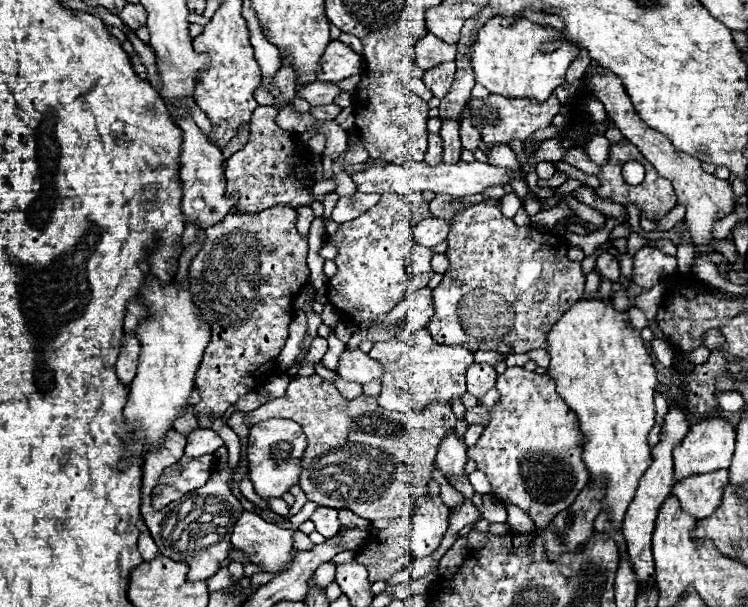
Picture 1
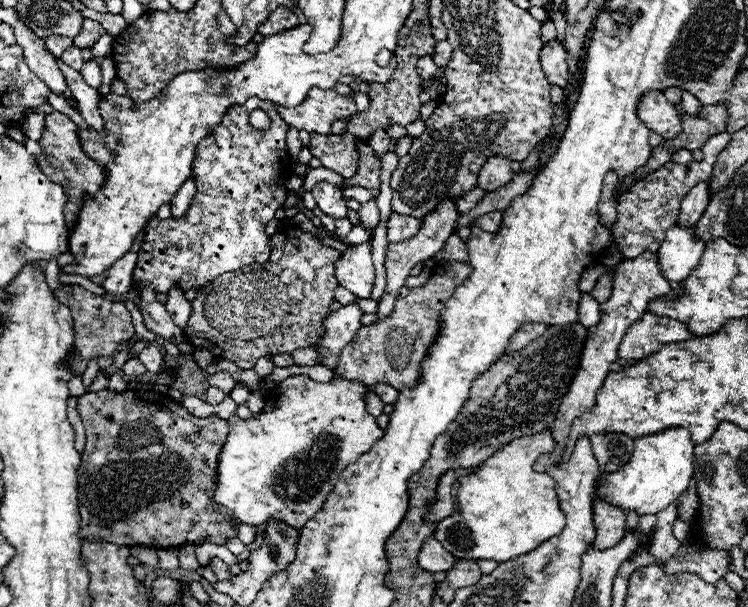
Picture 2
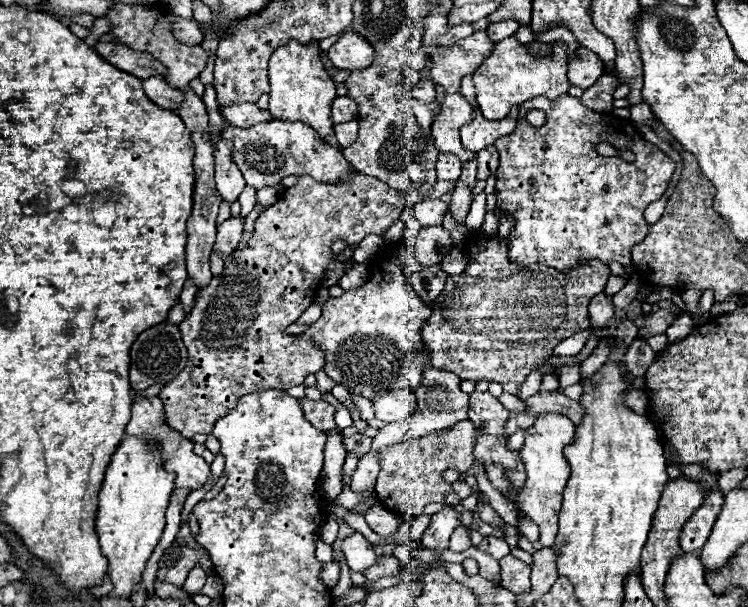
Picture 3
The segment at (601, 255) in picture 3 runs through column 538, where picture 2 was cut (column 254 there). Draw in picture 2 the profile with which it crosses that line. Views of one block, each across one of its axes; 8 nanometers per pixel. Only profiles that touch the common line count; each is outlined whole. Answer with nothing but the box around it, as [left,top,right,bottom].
[132,98,292,294]

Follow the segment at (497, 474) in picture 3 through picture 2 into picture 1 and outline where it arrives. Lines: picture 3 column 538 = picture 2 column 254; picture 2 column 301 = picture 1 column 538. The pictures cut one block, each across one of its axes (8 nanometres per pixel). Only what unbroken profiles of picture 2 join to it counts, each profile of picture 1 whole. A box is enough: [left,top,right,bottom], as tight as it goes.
[468,366,588,528]

